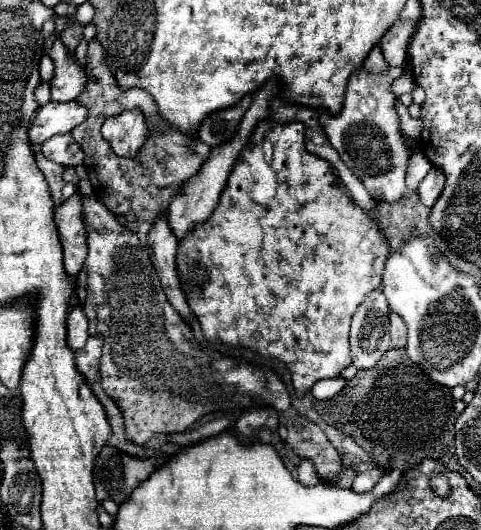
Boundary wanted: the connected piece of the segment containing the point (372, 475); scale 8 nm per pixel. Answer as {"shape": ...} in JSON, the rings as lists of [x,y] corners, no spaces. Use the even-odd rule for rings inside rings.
{"shape":[[[375,467],[375,469],[371,469],[371,471],[363,471],[363,473],[357,473],[357,477],[355,477],[355,481],[353,481],[353,491],[357,491],[357,493],[365,493],[365,491],[371,491],[377,483],[379,483],[379,479],[383,477],[383,469],[379,469],[379,467]]]}

